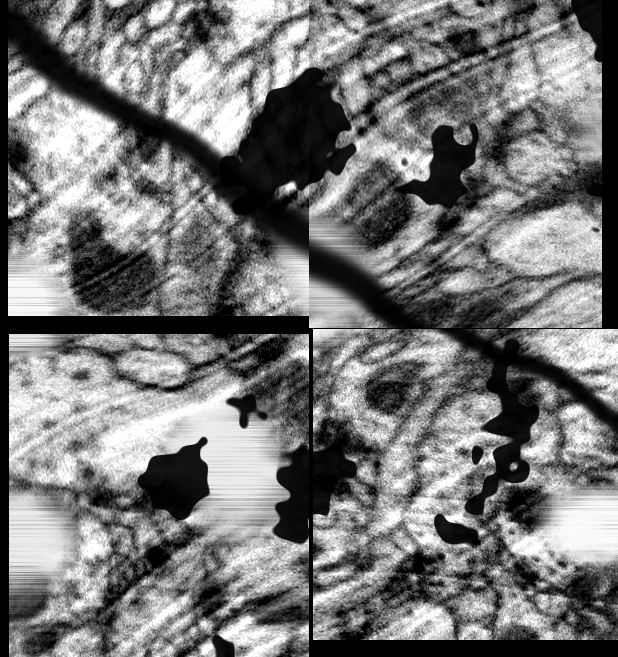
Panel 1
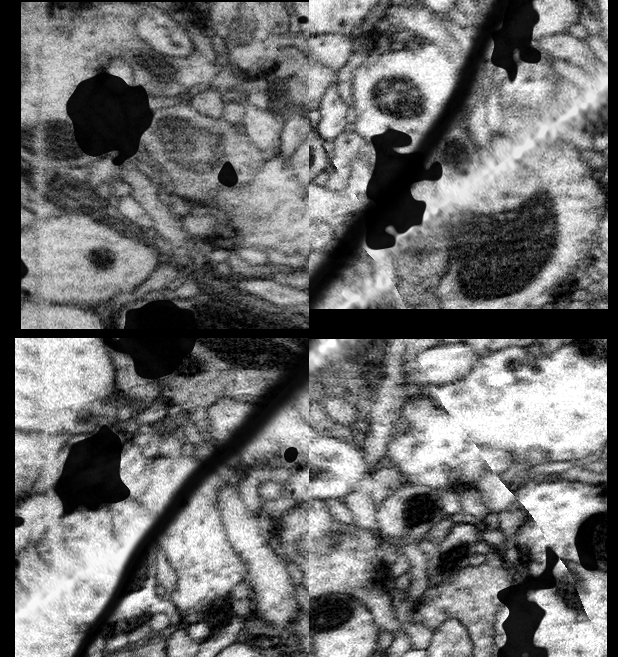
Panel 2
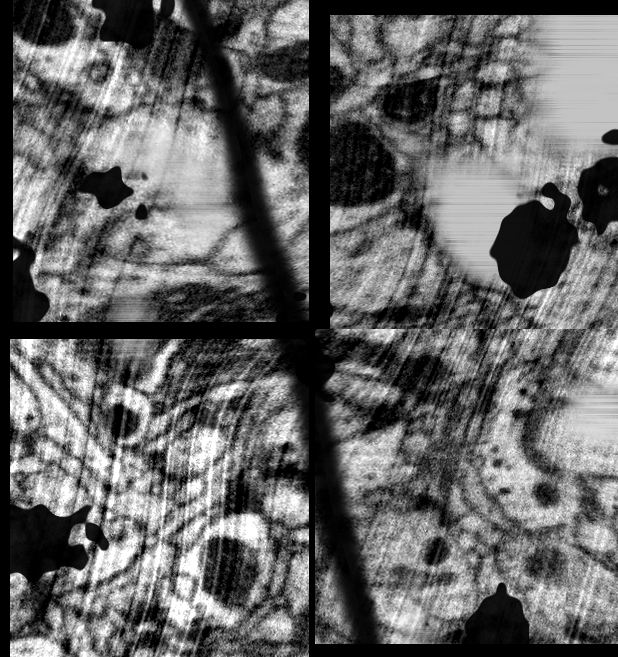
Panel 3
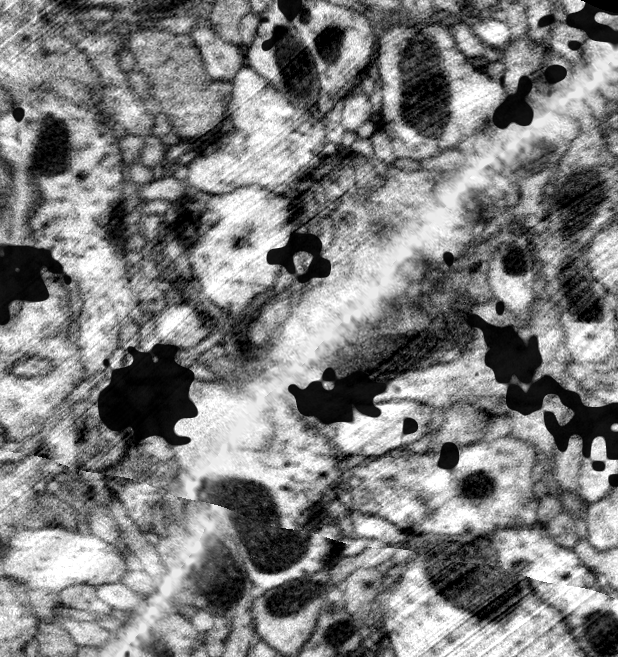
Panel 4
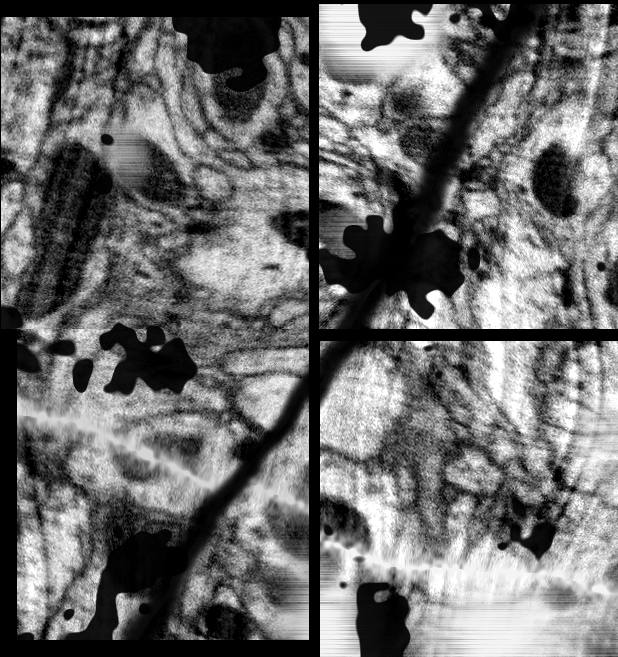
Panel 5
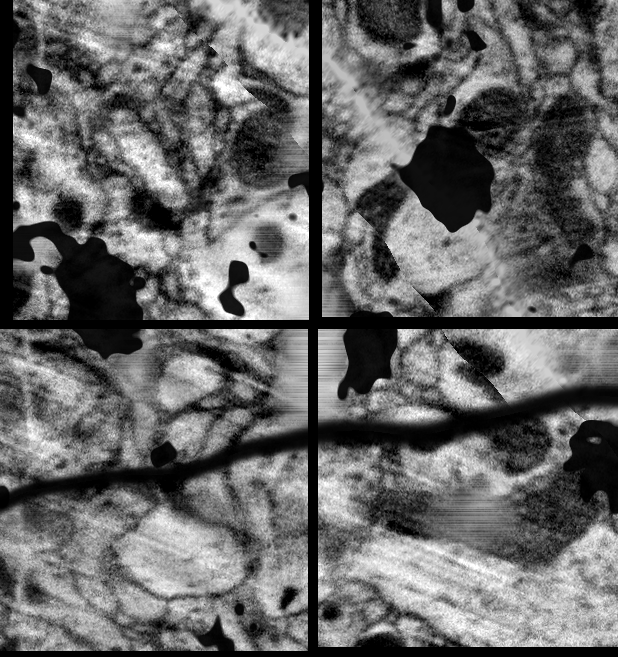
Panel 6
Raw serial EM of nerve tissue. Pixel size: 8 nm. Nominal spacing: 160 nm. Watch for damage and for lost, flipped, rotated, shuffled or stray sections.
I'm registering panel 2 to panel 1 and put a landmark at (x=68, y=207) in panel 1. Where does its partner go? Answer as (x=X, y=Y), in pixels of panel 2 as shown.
(x=559, y=166)

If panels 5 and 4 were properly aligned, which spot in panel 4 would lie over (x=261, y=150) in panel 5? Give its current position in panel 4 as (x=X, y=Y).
(x=401, y=141)

